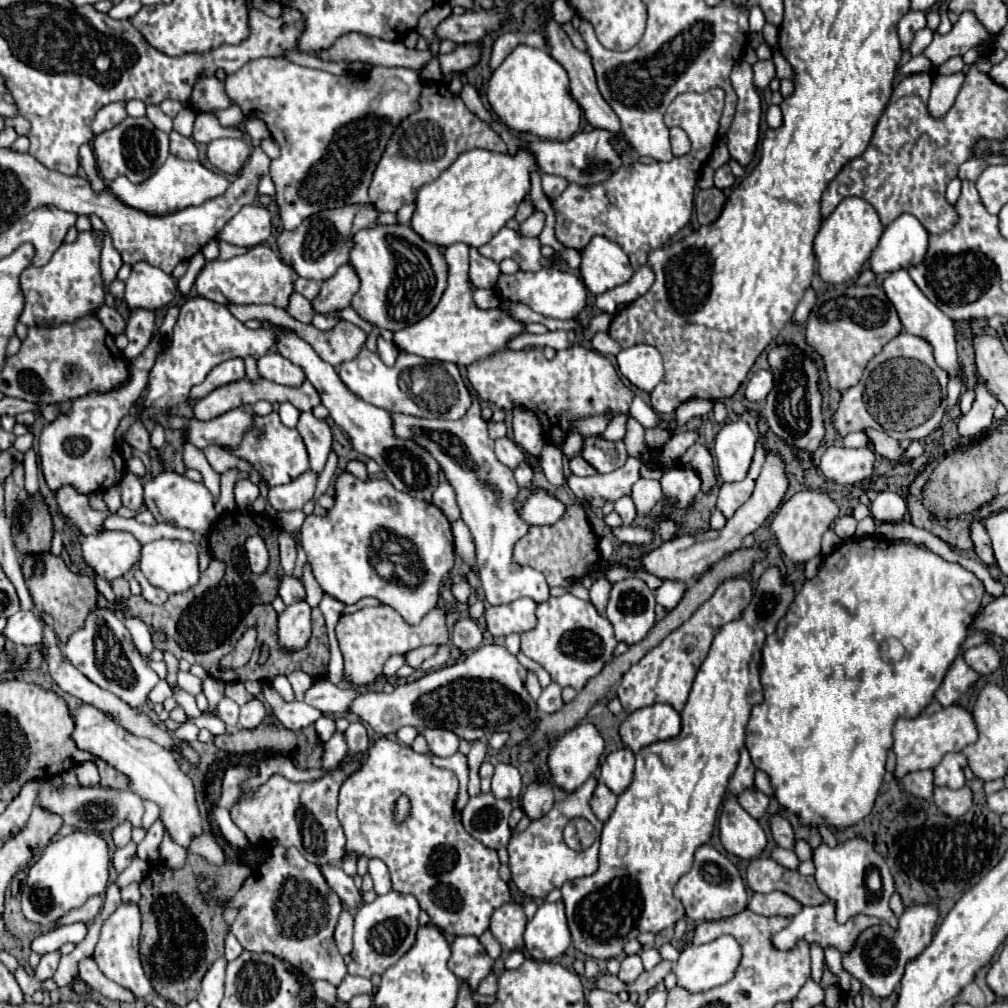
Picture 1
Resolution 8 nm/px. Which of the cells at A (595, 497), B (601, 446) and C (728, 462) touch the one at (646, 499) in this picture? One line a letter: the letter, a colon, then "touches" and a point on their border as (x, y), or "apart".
A: touches (632, 486)
B: apart
C: apart

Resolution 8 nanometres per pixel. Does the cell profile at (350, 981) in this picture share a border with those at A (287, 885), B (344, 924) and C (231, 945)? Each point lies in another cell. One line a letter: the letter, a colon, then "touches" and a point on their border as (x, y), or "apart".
A: touches (342, 980)
B: apart
C: apart

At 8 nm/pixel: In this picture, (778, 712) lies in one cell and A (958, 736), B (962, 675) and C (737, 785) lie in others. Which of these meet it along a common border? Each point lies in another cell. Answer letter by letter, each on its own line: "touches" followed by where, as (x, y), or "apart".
A: touches (896, 721)
B: touches (944, 675)
C: touches (750, 757)

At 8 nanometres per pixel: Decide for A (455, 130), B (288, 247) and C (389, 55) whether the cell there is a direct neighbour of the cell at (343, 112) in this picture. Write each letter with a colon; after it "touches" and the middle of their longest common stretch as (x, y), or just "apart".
A: touches (388, 141)
B: touches (324, 209)
C: touches (397, 66)

